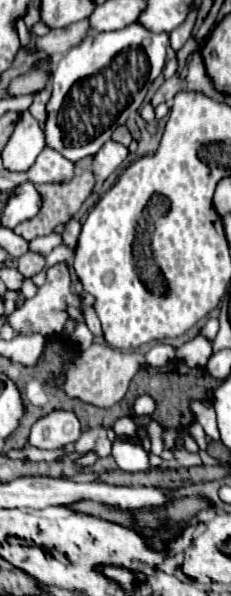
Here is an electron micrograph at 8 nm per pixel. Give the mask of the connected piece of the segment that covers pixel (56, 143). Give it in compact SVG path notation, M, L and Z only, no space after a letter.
M132 23L122 31L108 33L90 33L78 47L70 49L58 63L52 75L52 97L46 105L46 147L58 151L68 161L76 163L88 155L96 155L98 149L110 141L116 127L120 127L144 101L148 87L162 73L166 61L168 35L152 33L142 27L142 23Z

